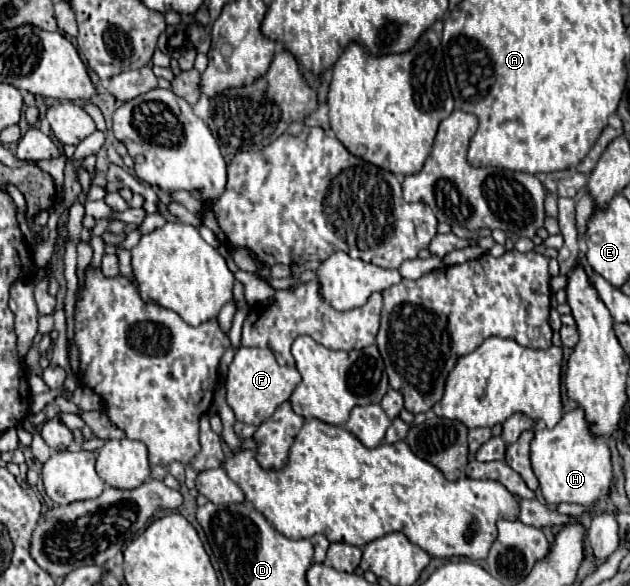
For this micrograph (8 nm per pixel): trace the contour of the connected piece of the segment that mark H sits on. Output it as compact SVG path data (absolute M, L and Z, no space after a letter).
M581 408L565 412L553 428L547 428L541 420L535 422L531 440L531 466L549 504L567 502L591 506L599 500L599 496L607 494L613 484L609 446L603 438L591 434Z

